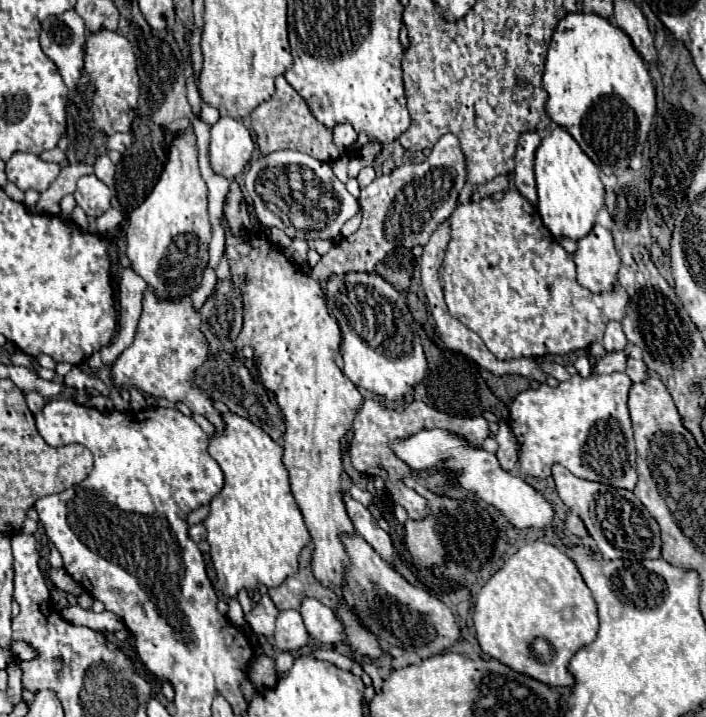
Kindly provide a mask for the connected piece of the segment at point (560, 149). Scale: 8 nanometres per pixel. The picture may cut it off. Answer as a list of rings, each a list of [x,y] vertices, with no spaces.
[[[553,127],[551,135],[543,137],[535,153],[535,179],[537,179],[537,211],[543,225],[561,239],[583,239],[595,225],[597,213],[605,207],[605,189],[601,183],[601,171],[581,151],[563,127]]]

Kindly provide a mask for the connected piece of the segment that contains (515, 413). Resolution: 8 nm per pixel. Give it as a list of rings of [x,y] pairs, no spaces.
[[[627,373],[591,375],[589,379],[573,375],[571,381],[559,383],[555,389],[541,383],[537,389],[519,393],[509,407],[509,425],[521,447],[521,471],[547,479],[551,477],[551,467],[559,463],[579,479],[633,489],[637,485],[637,453],[627,407],[631,385],[633,381]]]

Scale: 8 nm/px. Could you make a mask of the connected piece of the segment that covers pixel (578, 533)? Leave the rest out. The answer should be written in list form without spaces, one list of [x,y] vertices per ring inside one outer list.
[[[567,513],[567,517],[565,517],[565,529],[569,533],[573,533],[575,537],[587,537],[587,529],[585,529],[583,521],[575,513]]]

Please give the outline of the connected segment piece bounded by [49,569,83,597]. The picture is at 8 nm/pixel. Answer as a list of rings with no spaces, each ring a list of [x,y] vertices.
[[[51,569],[49,577],[51,577],[51,581],[55,583],[55,587],[61,589],[61,591],[73,593],[75,597],[79,597],[79,595],[83,593],[83,587],[81,587],[75,579],[71,579],[71,575],[69,575],[65,569]]]

